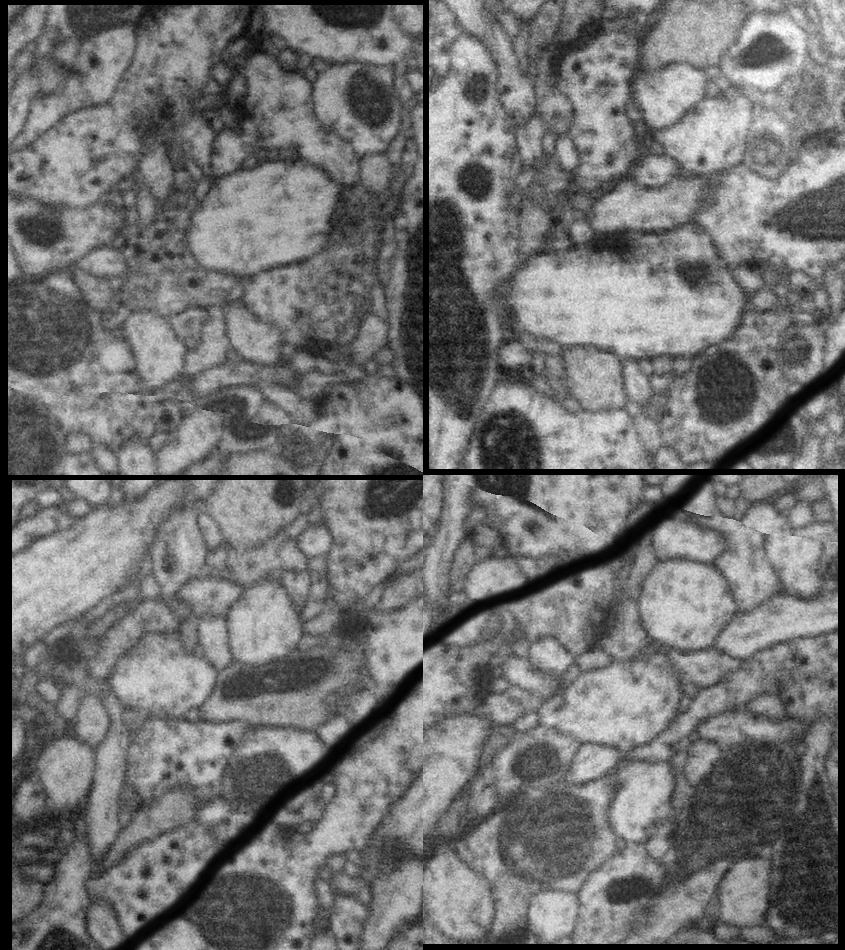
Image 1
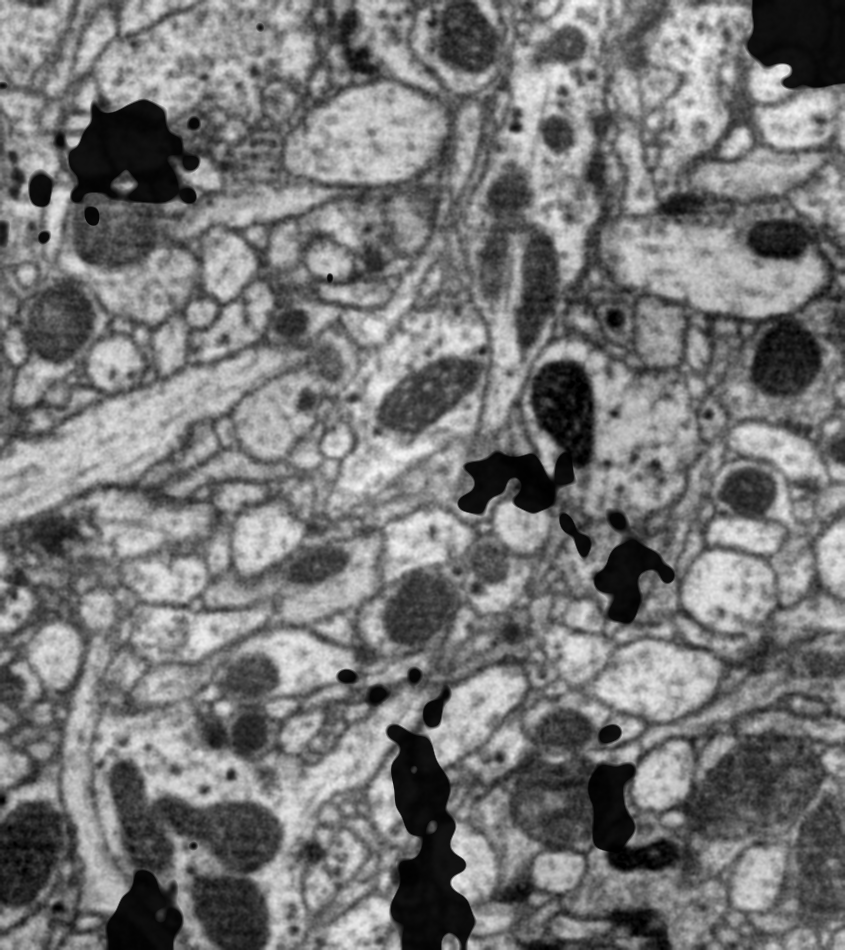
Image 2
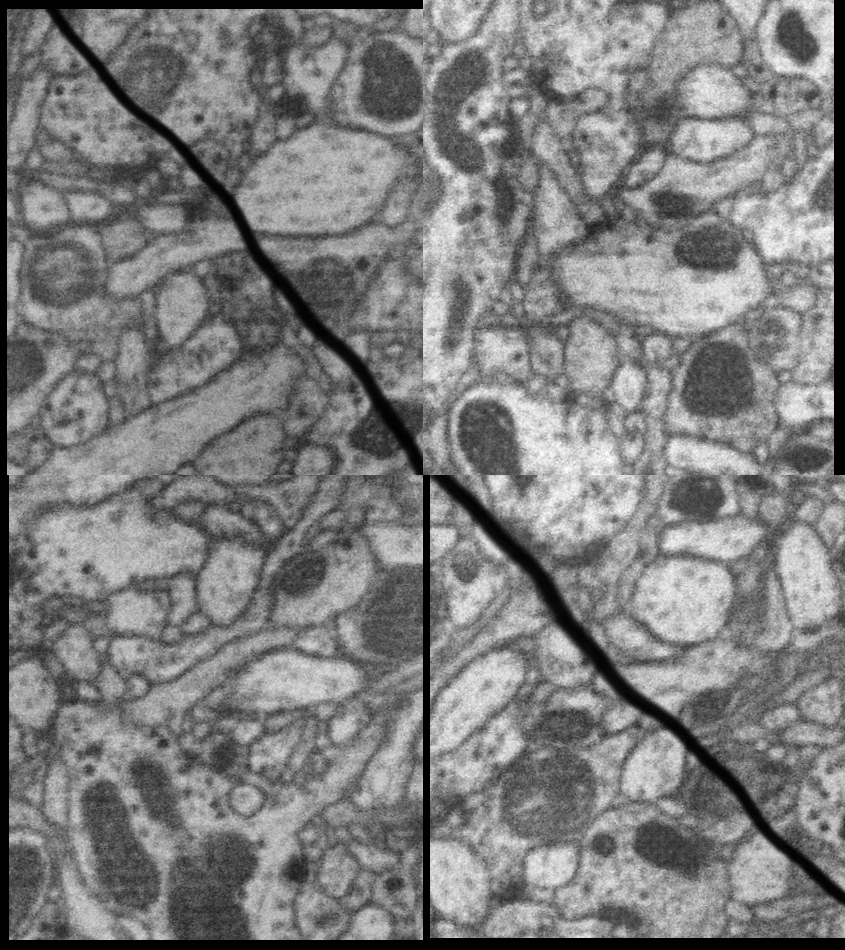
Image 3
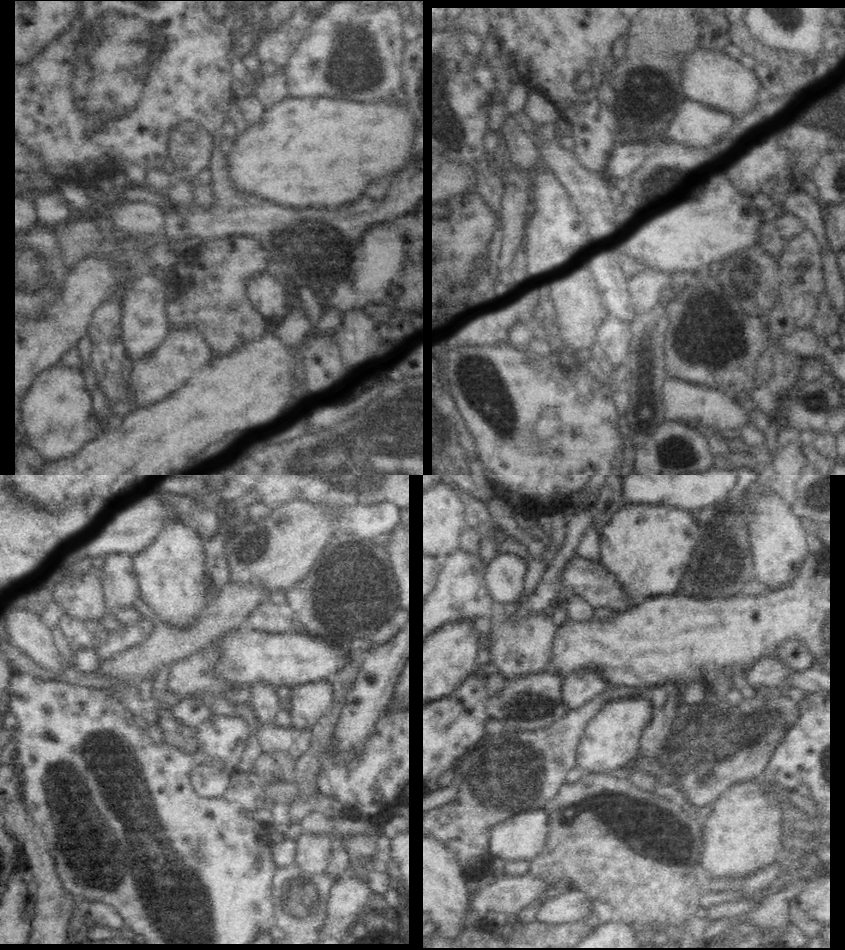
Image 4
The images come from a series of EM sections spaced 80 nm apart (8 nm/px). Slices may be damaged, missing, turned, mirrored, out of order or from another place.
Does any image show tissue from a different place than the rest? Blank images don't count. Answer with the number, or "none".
none

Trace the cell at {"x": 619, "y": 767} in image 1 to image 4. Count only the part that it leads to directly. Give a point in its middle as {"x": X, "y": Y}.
{"x": 610, "y": 741}

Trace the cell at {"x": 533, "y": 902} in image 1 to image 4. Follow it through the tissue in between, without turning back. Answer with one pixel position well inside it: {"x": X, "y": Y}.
{"x": 519, "y": 840}

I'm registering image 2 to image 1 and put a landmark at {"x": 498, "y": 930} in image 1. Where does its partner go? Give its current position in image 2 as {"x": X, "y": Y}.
{"x": 497, "y": 886}

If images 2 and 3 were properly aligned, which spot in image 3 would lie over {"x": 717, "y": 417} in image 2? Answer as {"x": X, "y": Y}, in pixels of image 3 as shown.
{"x": 644, "y": 436}

